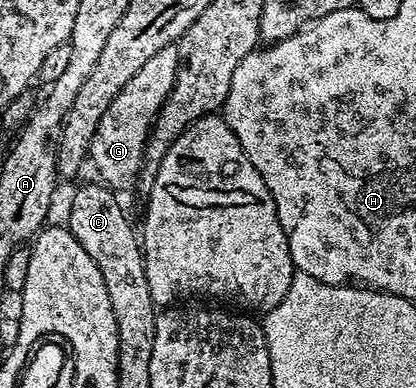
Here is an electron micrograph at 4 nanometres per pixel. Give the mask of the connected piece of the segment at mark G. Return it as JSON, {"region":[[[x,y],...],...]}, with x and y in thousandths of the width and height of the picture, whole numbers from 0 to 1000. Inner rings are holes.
{"region":[[[423,119],[394,121],[296,219],[286,250],[257,271],[248,312],[238,312],[233,348],[214,379],[219,430],[236,441],[240,469],[260,477],[274,495],[293,497],[332,469],[339,430],[349,423],[349,371],[387,273],[401,260],[411,229],[423,214],[425,170],[435,165]]]}

